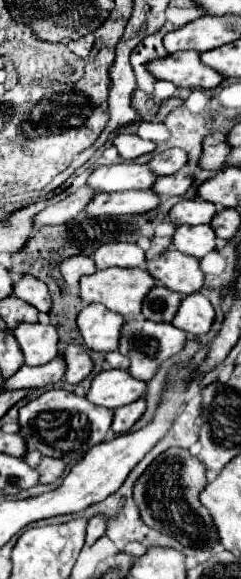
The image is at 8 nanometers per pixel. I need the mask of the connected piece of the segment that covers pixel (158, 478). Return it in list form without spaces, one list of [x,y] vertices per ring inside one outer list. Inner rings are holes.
[[[170,447],[158,455],[148,469],[134,483],[134,501],[140,509],[142,521],[166,535],[178,539],[184,547],[214,547],[218,535],[210,521],[210,513],[202,507],[198,495],[206,487],[206,469],[198,457],[186,449]]]

